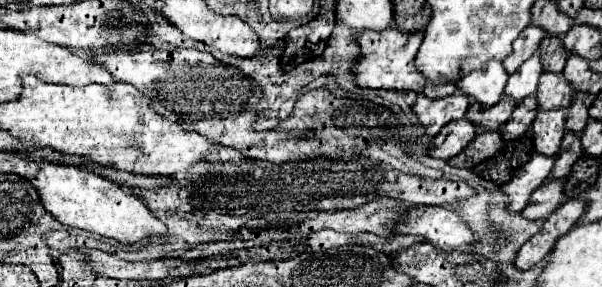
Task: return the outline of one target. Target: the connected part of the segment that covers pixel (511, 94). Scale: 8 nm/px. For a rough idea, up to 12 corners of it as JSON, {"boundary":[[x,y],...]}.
{"boundary":[[534,53],[504,87],[520,103],[536,93],[542,59]]}

